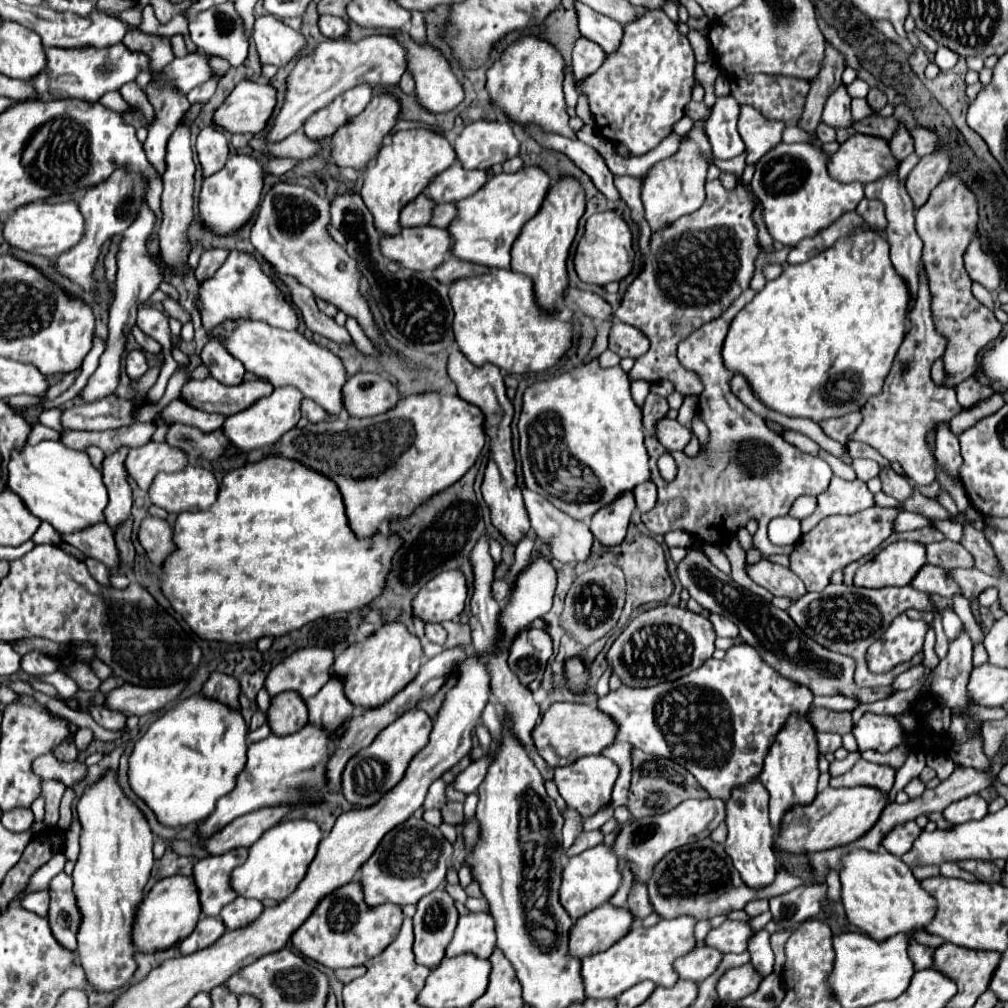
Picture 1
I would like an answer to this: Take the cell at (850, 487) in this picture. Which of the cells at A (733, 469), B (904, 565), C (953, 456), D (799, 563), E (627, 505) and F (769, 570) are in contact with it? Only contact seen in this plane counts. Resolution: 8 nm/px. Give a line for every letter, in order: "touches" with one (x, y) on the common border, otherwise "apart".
A: touches (827, 487)
B: apart
C: apart
D: touches (841, 514)
E: apart
F: apart

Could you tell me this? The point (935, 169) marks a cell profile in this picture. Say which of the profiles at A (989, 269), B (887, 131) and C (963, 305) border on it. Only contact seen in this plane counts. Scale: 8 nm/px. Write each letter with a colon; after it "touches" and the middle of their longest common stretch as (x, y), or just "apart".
A: apart
B: apart
C: touches (931, 192)

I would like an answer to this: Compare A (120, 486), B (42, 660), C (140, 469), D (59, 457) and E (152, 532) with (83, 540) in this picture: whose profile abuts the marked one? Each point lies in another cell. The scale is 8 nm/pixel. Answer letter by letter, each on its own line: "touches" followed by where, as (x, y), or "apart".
A: touches (109, 527)
B: apart
C: apart
D: touches (82, 528)
E: apart

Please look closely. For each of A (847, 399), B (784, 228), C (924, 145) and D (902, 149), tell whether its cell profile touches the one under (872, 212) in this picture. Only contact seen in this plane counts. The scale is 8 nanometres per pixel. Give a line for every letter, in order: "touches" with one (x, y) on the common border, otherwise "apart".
A: touches (874, 228)
B: touches (859, 203)
C: apart
D: apart

